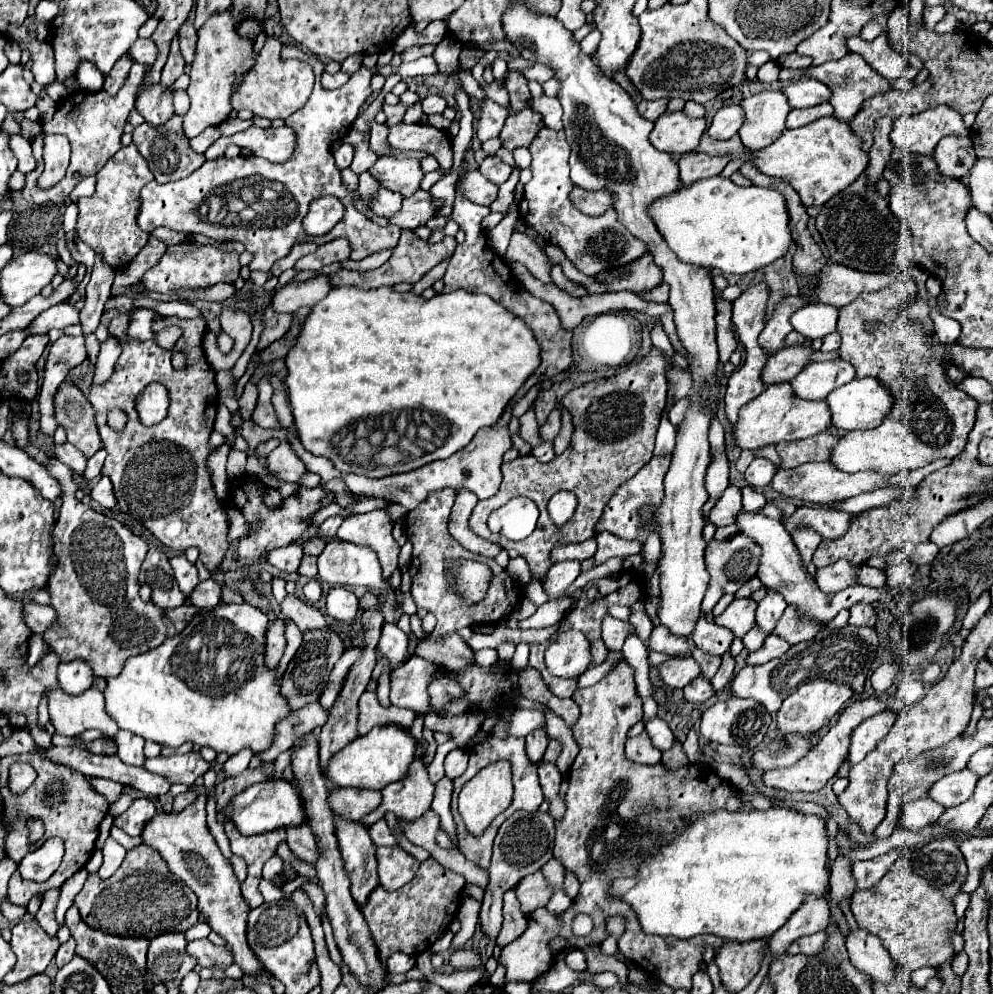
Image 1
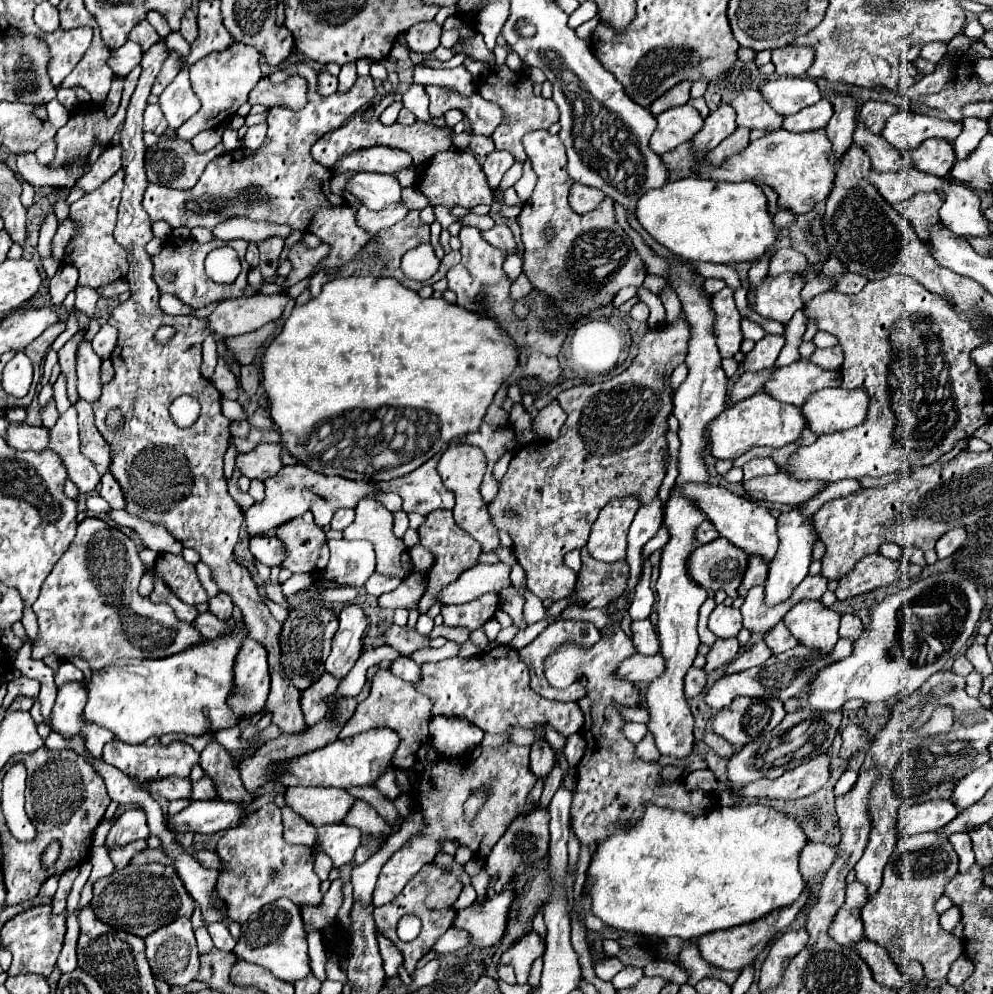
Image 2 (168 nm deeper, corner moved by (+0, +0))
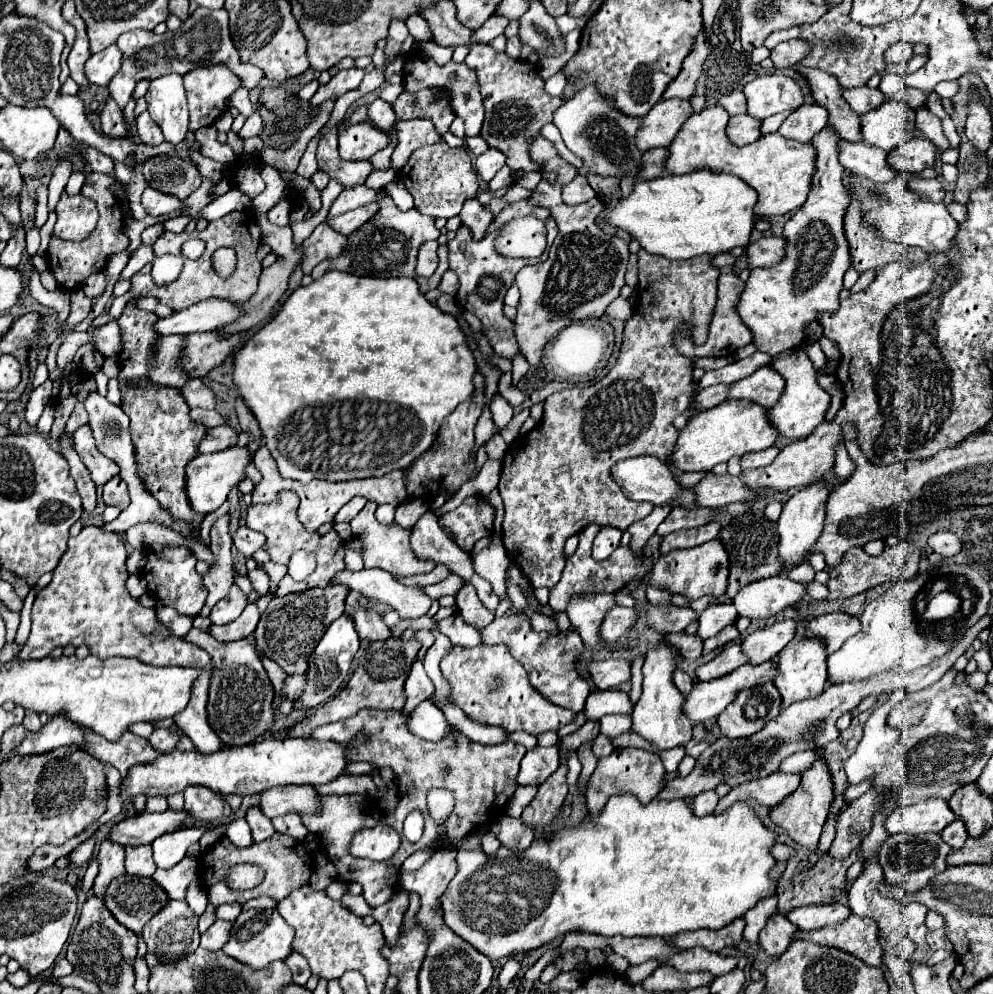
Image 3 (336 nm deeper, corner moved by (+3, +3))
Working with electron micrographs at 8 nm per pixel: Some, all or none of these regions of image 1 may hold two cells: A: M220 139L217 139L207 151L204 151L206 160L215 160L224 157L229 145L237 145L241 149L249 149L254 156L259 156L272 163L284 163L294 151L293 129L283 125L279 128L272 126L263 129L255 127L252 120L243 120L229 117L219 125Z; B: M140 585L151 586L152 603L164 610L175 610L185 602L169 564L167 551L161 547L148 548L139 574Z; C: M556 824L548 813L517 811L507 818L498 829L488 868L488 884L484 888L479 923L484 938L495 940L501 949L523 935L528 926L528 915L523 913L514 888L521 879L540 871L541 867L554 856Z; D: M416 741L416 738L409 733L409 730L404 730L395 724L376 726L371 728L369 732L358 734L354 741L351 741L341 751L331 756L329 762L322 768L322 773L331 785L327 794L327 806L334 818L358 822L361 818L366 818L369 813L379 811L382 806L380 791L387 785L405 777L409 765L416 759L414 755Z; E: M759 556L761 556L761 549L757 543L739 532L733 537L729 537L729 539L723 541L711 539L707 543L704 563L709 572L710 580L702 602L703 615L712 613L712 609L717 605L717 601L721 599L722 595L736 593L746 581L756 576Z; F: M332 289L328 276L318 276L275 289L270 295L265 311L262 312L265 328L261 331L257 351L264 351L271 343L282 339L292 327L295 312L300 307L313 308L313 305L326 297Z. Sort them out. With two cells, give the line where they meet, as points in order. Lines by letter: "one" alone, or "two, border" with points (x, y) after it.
A: two, border (253, 125), (231, 135), (222, 136)
B: one
C: two, border (513, 890), (507, 890), (502, 895), (502, 922), (496, 937), (493, 939)
D: two, border (331, 787), (352, 786), (358, 789), (374, 789), (379, 792)
E: one
F: two, border (266, 306), (269, 305), (277, 313), (288, 312), (294, 315)

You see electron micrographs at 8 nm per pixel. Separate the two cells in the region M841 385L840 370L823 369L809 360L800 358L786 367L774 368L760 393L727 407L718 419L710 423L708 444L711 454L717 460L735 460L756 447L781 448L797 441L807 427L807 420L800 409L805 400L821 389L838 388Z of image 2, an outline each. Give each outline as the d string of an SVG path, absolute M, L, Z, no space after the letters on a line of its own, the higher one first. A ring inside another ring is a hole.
M800 358L786 367L774 368L762 390L777 401L801 407L814 392L825 388L838 388L841 385L840 370L823 369Z
M762 390L727 407L718 419L714 419L708 428L708 444L717 460L735 460L756 447L781 448L793 443L801 437L806 427L807 420L800 407L777 401Z

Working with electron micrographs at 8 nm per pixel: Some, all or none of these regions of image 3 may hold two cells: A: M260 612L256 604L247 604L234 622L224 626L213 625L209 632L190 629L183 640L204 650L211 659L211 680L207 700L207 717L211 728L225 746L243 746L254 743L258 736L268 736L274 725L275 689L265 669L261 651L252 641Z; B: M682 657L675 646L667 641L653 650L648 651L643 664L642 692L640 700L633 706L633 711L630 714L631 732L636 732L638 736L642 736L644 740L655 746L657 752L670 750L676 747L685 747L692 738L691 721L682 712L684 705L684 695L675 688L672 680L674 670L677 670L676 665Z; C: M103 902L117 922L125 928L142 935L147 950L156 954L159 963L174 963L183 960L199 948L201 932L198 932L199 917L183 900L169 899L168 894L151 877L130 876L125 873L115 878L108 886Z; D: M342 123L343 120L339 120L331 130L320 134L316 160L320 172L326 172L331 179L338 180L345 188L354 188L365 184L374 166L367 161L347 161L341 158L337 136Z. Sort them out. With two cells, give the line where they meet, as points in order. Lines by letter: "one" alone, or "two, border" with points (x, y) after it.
A: two, border (208, 633), (220, 642), (243, 638), (251, 639)
B: one
C: two, border (168, 898), (161, 910), (144, 925), (141, 933)
D: one

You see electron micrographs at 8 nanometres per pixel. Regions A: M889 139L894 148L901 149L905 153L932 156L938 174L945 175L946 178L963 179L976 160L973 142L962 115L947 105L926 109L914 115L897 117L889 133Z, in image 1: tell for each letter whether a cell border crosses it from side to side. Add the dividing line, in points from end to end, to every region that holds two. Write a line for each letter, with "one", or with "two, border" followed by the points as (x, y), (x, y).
A: two, border (968, 136), (946, 135), (933, 148), (932, 155)

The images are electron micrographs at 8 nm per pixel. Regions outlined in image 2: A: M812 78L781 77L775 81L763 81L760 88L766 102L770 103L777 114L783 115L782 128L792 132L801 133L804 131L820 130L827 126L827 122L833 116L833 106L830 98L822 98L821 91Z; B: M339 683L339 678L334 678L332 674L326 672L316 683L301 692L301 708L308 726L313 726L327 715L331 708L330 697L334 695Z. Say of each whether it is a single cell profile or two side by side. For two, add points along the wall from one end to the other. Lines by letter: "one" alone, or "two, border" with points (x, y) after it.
A: two, border (822, 98), (803, 108), (784, 118)
B: one

